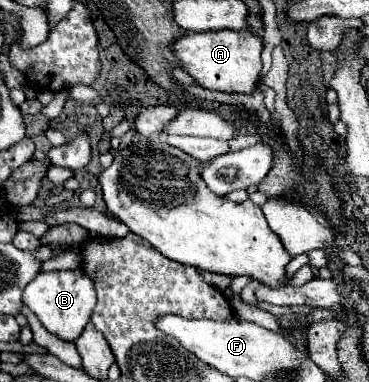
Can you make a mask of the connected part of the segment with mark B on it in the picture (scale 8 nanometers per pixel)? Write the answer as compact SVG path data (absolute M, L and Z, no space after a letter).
M80 268L68 272L40 272L24 288L24 304L40 318L42 326L66 342L74 342L86 324L90 322L92 310L96 306L96 286L94 280Z

